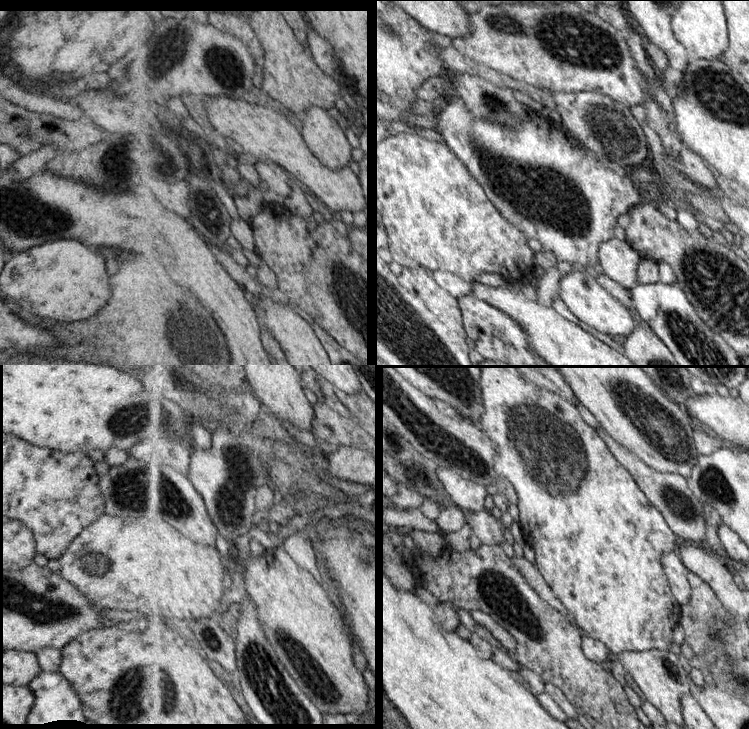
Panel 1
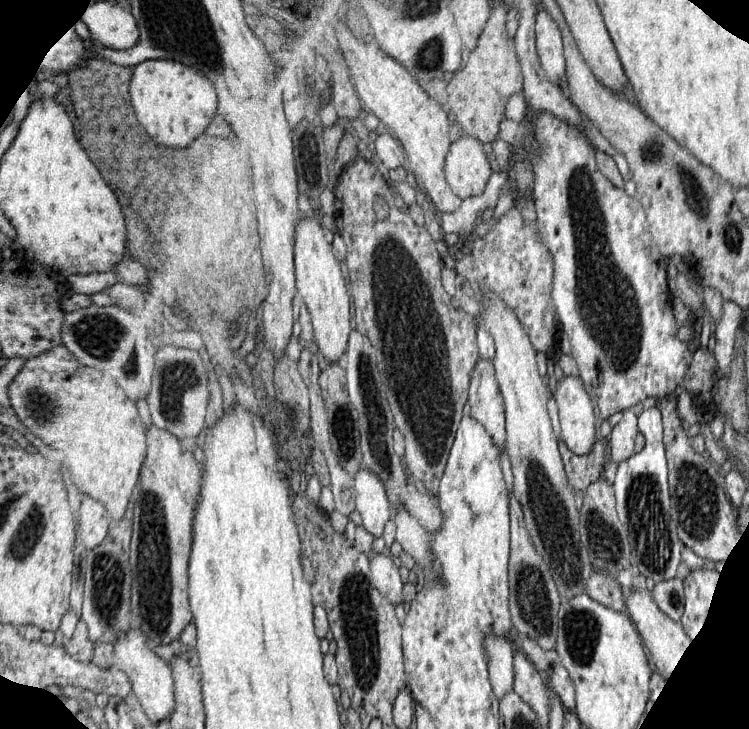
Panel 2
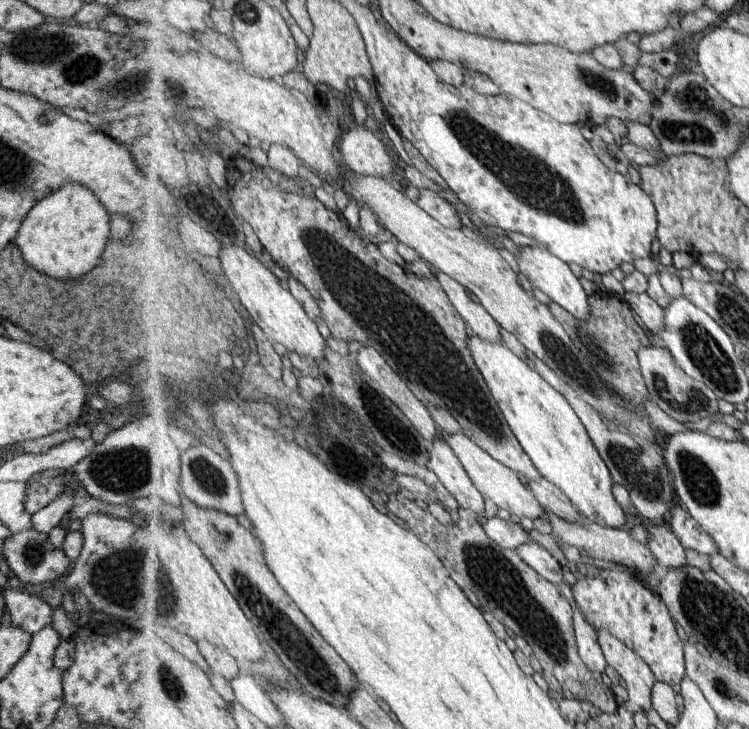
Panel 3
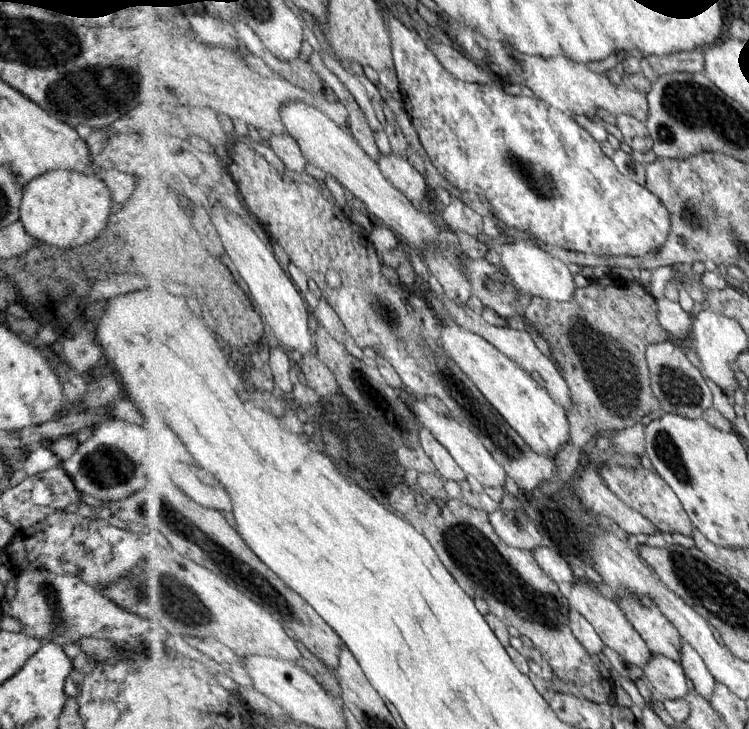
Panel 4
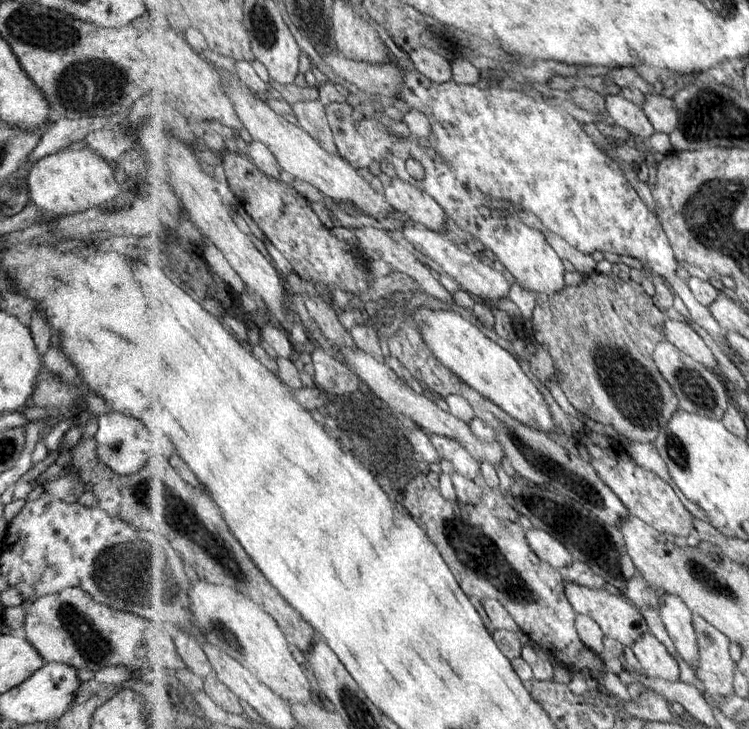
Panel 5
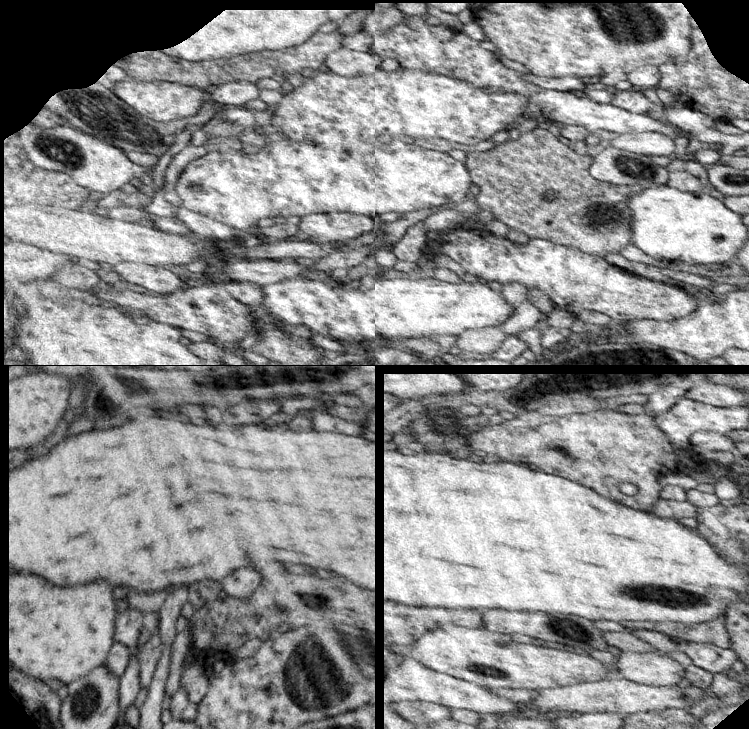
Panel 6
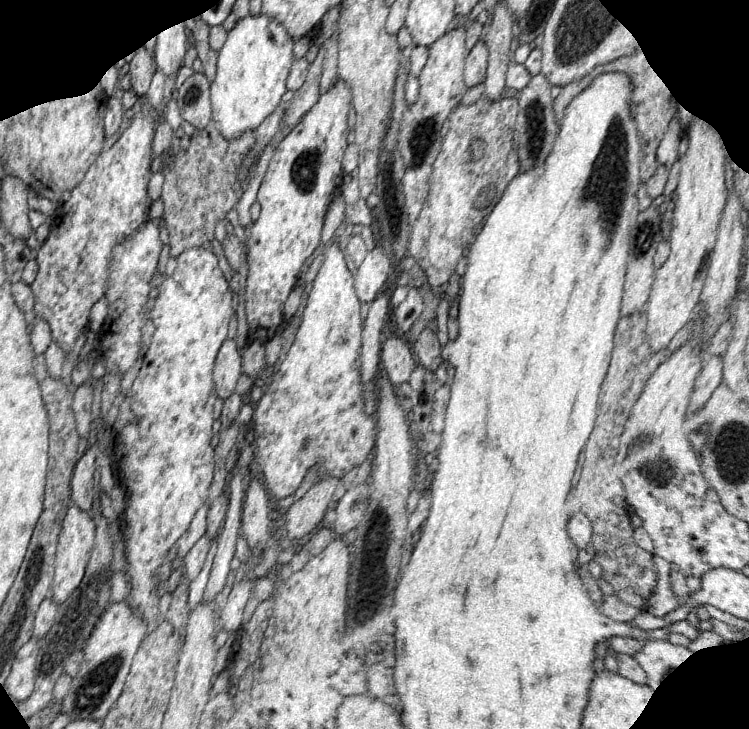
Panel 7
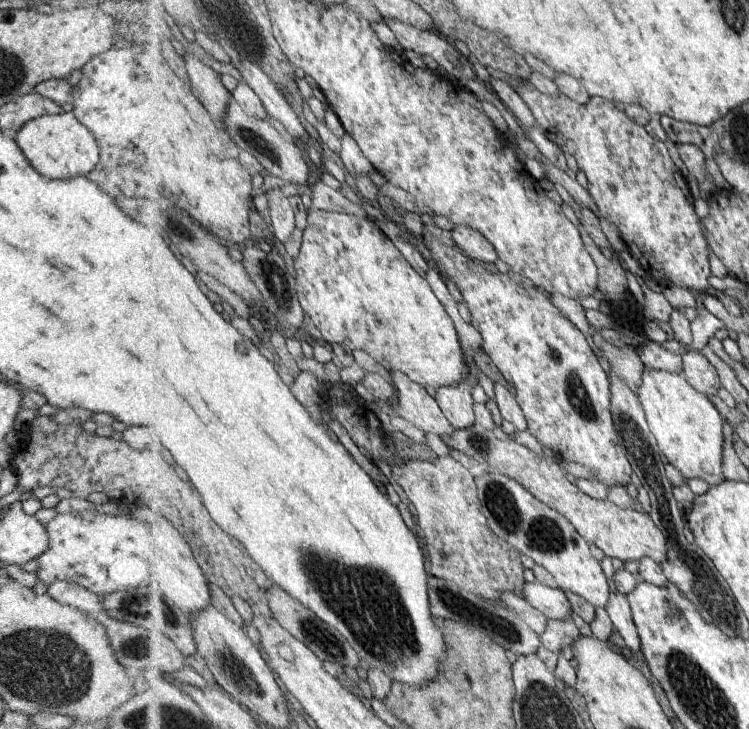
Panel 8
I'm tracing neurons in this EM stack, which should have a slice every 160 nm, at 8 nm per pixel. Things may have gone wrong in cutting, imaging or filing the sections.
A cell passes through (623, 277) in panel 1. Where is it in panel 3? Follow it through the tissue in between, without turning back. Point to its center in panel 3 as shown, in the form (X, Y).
(650, 312)

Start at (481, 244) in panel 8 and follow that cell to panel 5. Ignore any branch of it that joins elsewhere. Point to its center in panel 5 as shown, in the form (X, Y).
(414, 203)

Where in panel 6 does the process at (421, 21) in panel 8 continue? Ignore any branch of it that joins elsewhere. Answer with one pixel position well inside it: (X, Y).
(163, 101)

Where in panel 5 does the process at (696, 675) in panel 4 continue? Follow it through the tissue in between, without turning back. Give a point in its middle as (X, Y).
(678, 618)

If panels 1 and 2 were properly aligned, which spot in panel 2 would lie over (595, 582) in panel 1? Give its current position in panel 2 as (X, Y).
(435, 654)

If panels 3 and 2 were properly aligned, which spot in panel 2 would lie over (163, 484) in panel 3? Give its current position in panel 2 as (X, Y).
(129, 358)

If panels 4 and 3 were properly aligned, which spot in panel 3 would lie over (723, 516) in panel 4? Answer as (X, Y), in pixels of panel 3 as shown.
(734, 528)

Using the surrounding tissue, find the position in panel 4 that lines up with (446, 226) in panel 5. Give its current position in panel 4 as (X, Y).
(445, 225)

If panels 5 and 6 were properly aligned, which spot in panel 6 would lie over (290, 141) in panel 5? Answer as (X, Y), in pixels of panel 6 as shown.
(164, 241)

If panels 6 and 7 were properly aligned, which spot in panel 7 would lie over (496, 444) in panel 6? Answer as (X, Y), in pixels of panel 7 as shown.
(447, 262)

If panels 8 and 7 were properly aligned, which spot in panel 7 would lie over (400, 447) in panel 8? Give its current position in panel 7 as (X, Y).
(423, 298)

